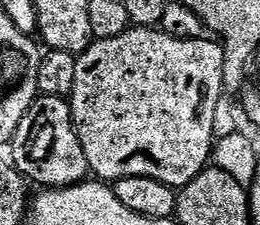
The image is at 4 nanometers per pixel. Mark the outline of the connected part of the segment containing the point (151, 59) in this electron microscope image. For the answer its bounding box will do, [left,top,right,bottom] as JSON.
[69,27,225,187]

